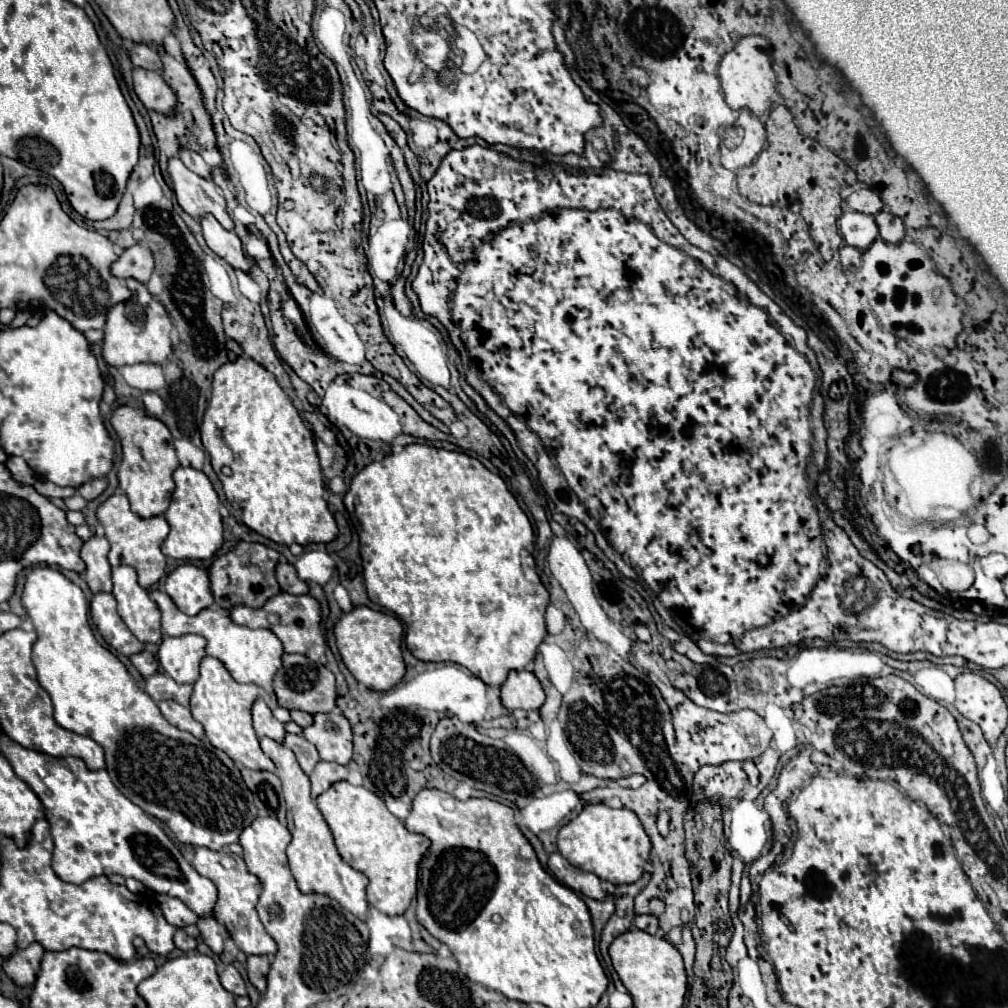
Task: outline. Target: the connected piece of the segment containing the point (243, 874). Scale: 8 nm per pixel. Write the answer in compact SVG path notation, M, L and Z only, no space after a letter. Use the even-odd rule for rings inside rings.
M196 848L196 856L194 856L192 866L200 876L212 880L214 886L218 888L218 900L214 906L214 916L226 926L226 930L230 932L236 946L244 954L274 956L276 954L276 942L272 940L272 936L268 936L268 932L264 930L264 926L256 914L260 884L258 884L258 878L248 872L243 857L234 853L214 852L210 848Z

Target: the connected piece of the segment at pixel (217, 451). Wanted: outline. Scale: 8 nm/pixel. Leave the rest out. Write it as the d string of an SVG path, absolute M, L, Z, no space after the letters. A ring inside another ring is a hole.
M238 356L234 362L226 362L222 364L216 372L214 372L214 380L212 380L212 398L208 402L208 408L204 412L204 422L202 422L202 428L200 428L200 436L202 436L202 444L204 444L204 450L210 454L210 462L212 462L212 468L214 472L218 474L222 486L224 486L224 494L228 498L228 502L232 506L240 504L240 520L254 532L278 542L278 544L326 544L326 542L332 542L336 536L338 536L338 526L326 506L326 500L322 498L324 494L324 476L322 476L322 468L320 468L320 462L318 462L318 454L316 454L316 444L314 444L314 436L312 432L306 428L306 424L302 422L298 410L292 406L292 402L288 400L288 396L282 392L282 388L278 386L276 378L266 370L262 368L260 364L256 364L252 358L244 358L244 356ZM222 466L228 466L232 468L232 476L224 476L220 470Z

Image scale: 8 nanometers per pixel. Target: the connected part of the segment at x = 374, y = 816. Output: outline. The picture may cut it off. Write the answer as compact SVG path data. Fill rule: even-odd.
M346 780L332 784L316 798L316 804L332 830L342 860L368 876L368 902L382 914L404 914L416 896L418 864L428 850L430 840L422 834L408 832L404 824L386 808L380 796L364 786L352 786Z

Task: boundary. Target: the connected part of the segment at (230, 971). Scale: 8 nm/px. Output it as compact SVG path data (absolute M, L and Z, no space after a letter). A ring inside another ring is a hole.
M226 966L226 970L220 974L220 982L228 992L232 992L236 996L246 996L244 980L242 980L242 976L238 974L238 970L234 966Z

